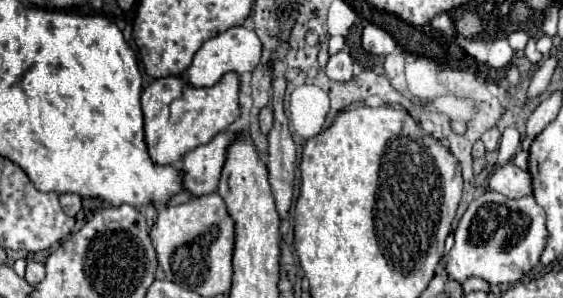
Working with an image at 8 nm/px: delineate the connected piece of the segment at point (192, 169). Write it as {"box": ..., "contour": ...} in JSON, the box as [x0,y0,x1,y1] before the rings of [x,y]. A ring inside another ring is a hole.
{"box":[181,132,235,198],"contour":[[[221,132],[211,142],[189,150],[181,160],[183,190],[199,198],[217,190],[221,168],[225,162],[225,150],[233,142],[235,132]]]}

